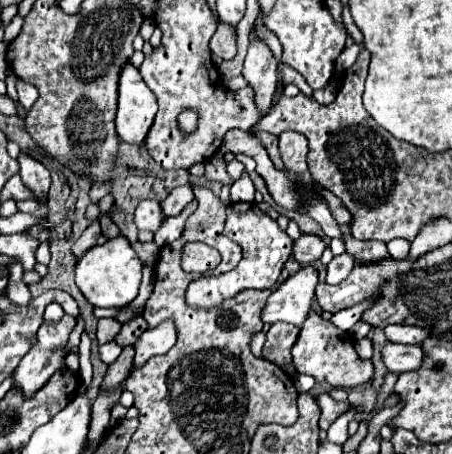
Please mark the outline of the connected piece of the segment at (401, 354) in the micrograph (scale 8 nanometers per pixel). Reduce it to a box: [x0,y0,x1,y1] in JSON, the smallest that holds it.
[382,343,424,373]

